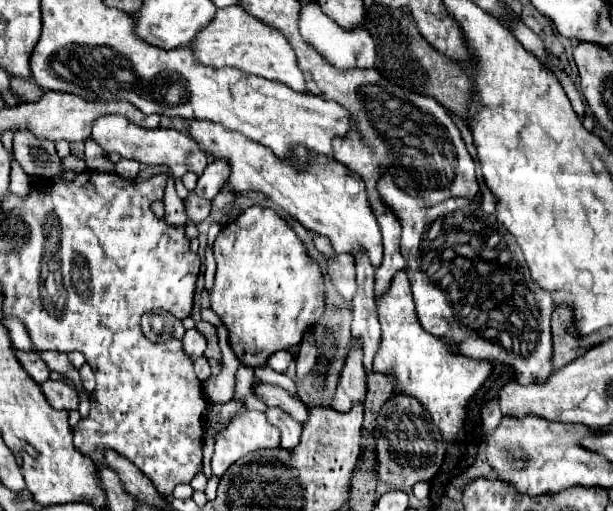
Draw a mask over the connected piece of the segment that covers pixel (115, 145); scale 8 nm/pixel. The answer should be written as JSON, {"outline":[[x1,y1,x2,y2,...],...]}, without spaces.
{"outline":[[118,114,100,116,94,122,92,138,104,148,104,152,118,152,122,158,136,160,142,164,164,164,164,166,168,166,172,170,175,181,181,179,186,172,194,172,196,176,202,176,202,172,208,164,206,152,188,134,178,132,174,128,146,130,146,128,130,124,124,116,118,116]]}

